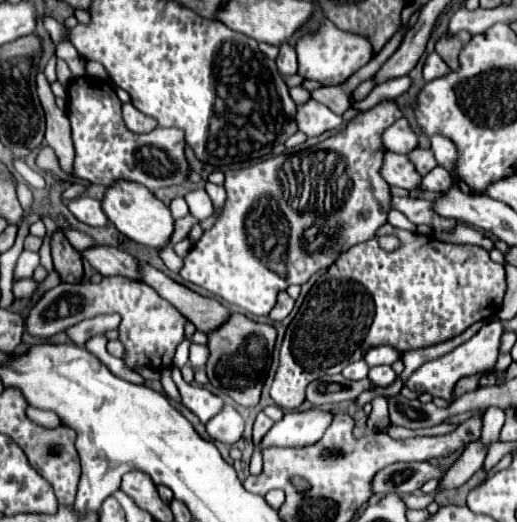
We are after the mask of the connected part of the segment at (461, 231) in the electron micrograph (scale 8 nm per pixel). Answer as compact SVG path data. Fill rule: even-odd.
M457 225L455 233L451 233L451 237L439 237L439 239L449 241L449 243L473 243L483 249L493 249L493 241L487 239L481 231L471 229L469 225Z

